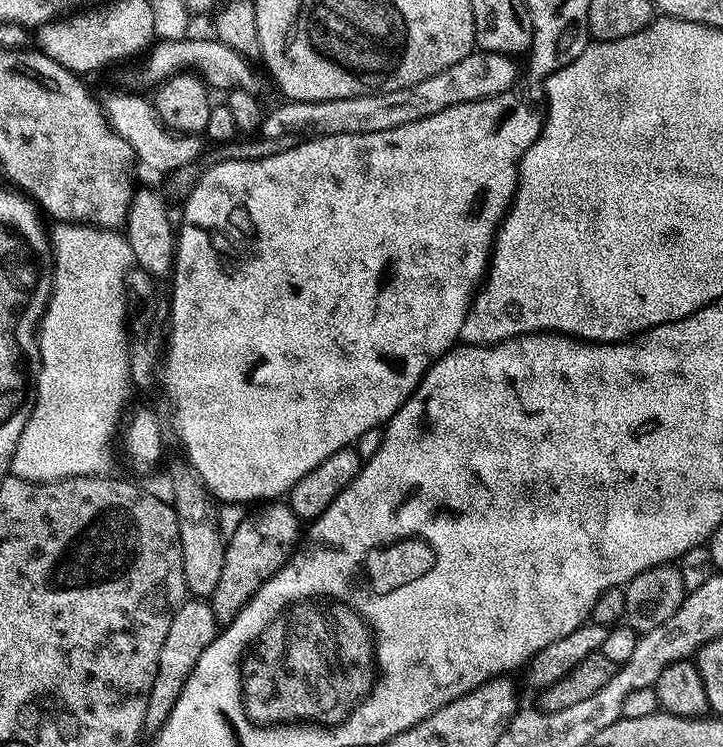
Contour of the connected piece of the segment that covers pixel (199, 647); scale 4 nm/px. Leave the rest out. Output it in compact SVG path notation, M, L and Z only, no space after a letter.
M204 598L185 600L174 614L174 622L170 622L170 631L166 633L162 655L158 658L158 674L154 674L154 690L150 690L150 702L146 706L145 729L158 730L164 725L170 710L174 708L177 698L182 694L194 666L198 666L198 658L206 654L206 646L210 646L210 642L214 642L217 635L218 621L211 603Z

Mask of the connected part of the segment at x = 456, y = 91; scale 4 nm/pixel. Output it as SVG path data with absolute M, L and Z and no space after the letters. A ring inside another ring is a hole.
M474 50L462 62L434 74L434 78L425 78L423 82L414 82L402 90L390 90L386 94L366 94L354 98L330 98L318 102L288 100L280 102L276 109L265 115L260 123L259 135L266 138L281 137L284 132L293 132L303 138L333 136L334 134L378 134L382 130L394 130L394 126L406 126L430 114L442 114L450 106L466 102L488 100L503 92L517 87L516 64L511 55L503 52L485 52Z

